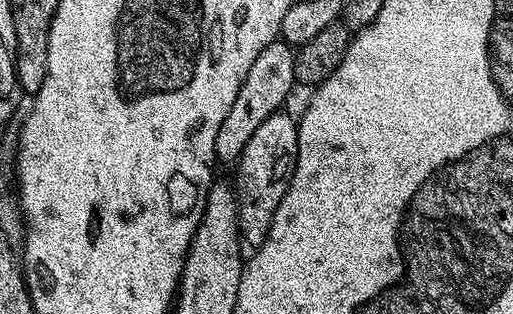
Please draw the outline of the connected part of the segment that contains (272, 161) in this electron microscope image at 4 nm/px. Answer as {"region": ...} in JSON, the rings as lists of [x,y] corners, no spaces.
{"region":[[[278,113],[267,117],[251,141],[243,149],[240,159],[235,164],[237,170],[237,232],[250,248],[256,249],[267,241],[271,233],[271,221],[275,221],[275,209],[279,209],[279,201],[283,201],[286,189],[289,188],[289,176],[293,164],[297,161],[298,120],[286,113]]]}

